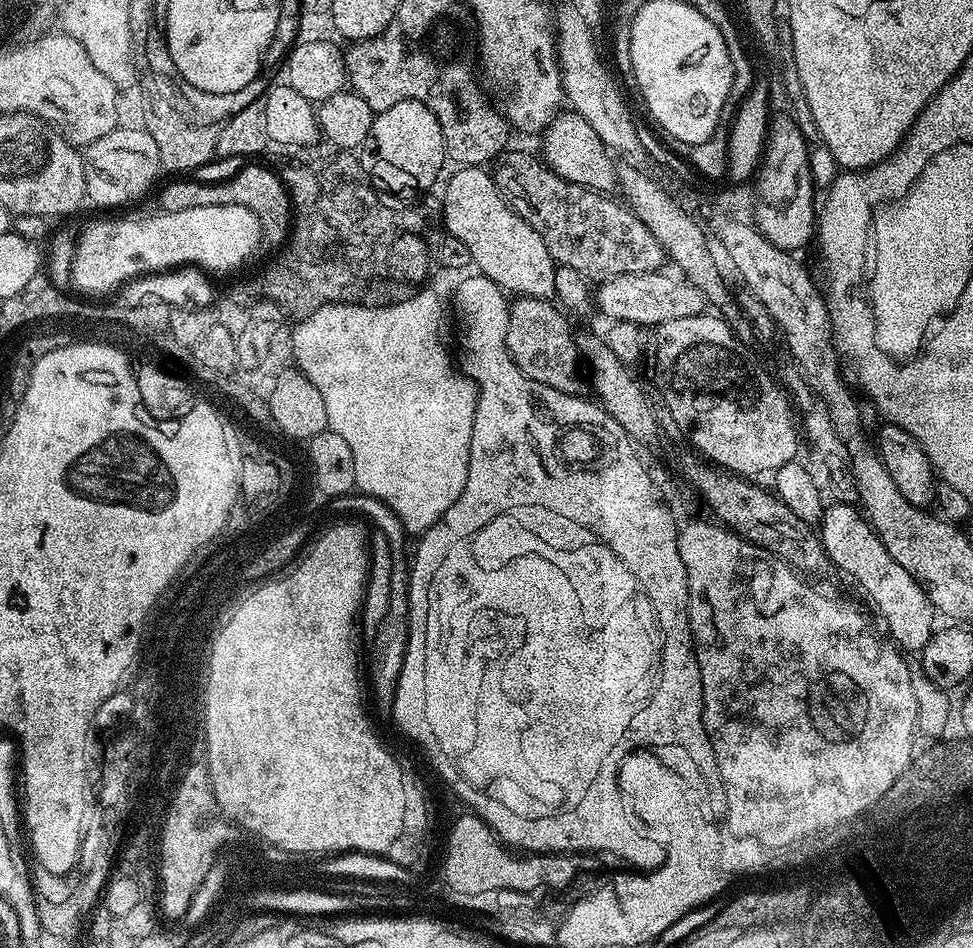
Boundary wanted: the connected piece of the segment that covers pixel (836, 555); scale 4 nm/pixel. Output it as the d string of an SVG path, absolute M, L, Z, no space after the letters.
M829 503L823 511L818 531L832 565L841 573L849 572L860 583L861 590L876 603L877 610L892 631L891 639L905 653L923 652L934 631L934 609L930 598L924 593L922 586L918 586L914 577L903 566L898 566L894 558L890 558L886 546L880 541L880 535L872 529L861 509L851 508L848 504Z

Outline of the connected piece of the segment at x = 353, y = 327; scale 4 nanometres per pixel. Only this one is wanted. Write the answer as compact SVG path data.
M423 295L411 296L409 300L398 299L396 303L382 305L381 308L367 308L356 304L328 304L326 308L319 308L313 316L308 316L295 325L298 332L298 350L305 368L314 372L314 378L326 390L326 418L327 427L331 431L342 434L342 438L350 445L350 454L354 454L354 478L356 488L365 496L376 496L404 523L404 531L408 534L425 532L444 517L446 510L462 494L466 486L468 473L468 438L467 427L460 428L460 400L452 396L459 390L460 384L450 377L444 376L436 380L436 360L444 356L444 348L440 345L440 336L436 333L436 316L428 312L428 304Z

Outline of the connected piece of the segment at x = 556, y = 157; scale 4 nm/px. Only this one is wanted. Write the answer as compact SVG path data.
M571 110L564 111L553 116L548 127L543 129L542 159L544 163L554 170L554 174L566 178L566 182L583 184L585 188L591 188L593 192L615 193L618 188L618 168L617 165L612 165L613 157L609 149L604 147L602 138L594 134L594 126L590 126L590 122L586 122L584 116L579 116Z

